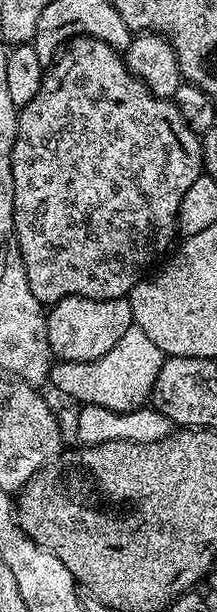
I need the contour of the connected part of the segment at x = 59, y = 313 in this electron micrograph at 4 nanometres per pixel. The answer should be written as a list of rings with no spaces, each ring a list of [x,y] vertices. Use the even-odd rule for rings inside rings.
[[[68,296],[52,305],[47,312],[49,346],[54,357],[75,362],[91,362],[103,358],[133,323],[128,299],[84,300],[82,296]]]

